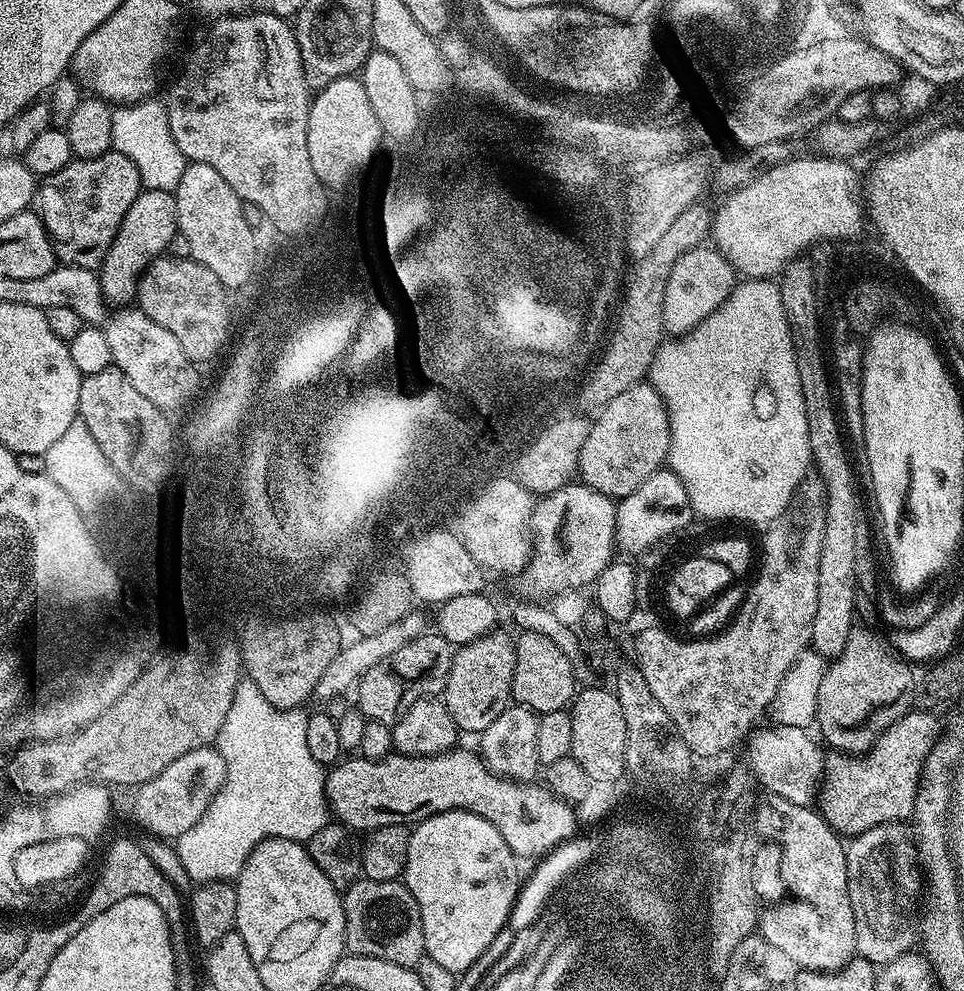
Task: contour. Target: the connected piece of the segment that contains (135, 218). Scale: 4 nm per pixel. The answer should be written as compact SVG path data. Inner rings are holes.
M143 189L127 209L118 234L100 263L98 275L105 299L129 303L135 297L141 273L169 249L178 231L175 195L171 191Z

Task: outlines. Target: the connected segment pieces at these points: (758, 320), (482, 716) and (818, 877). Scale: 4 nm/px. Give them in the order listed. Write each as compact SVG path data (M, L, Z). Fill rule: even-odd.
M764 278L741 279L716 309L691 331L683 333L679 338L668 338L665 344L663 341L656 348L646 376L660 395L664 410L668 414L667 467L681 480L688 496L687 503L696 516L705 516L708 520L741 520L744 524L764 526L786 512L792 497L796 495L796 489L806 475L805 471L809 469L812 450L807 436L805 403L802 402L797 367L794 366L792 353L789 351L788 326L784 321L777 287L773 283Z
M501 630L488 632L474 642L461 645L452 657L451 668L444 683L442 699L461 732L479 734L490 726L511 701L515 641Z
M781 796L764 799L756 810L756 828L782 845L787 857L784 878L789 892L802 902L782 902L759 915L758 932L820 932L824 956L816 960L816 971L840 971L856 953L856 906L850 898L850 864L841 837L813 807L792 803Z

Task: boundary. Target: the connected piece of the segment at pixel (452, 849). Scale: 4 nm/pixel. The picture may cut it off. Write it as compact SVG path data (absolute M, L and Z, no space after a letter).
M463 810L437 812L435 816L427 816L425 820L419 821L411 829L408 837L408 857L406 858L402 880L403 883L408 885L410 894L414 894L414 898L420 907L422 930L424 931L424 951L427 956L434 958L434 962L439 962L442 966L446 966L446 970L457 974L462 974L474 963L478 958L478 954L482 954L482 950L486 950L486 946L490 946L490 942L494 942L497 934L505 928L508 916L512 913L512 907L516 905L516 896L522 887L522 875L520 876L520 868L516 863L518 863L518 857L515 852L510 850L510 846L506 846L502 834L498 834L498 830L490 822L486 822L486 818L482 818L473 812L465 812Z

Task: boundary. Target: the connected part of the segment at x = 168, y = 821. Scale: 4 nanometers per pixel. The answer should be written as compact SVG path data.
M215 747L190 750L189 753L174 760L170 766L166 766L156 777L150 778L145 784L141 784L135 789L136 797L132 800L132 816L150 835L161 836L168 842L175 841L176 837L186 834L186 830L190 830L190 826L194 826L194 822L198 822L198 818L202 818L202 814L206 814L212 797L220 792L220 787L224 784L224 776L227 773L228 768Z

